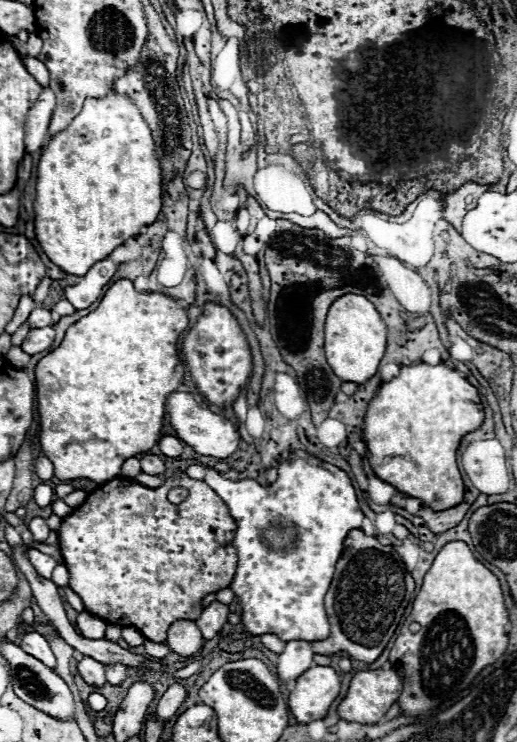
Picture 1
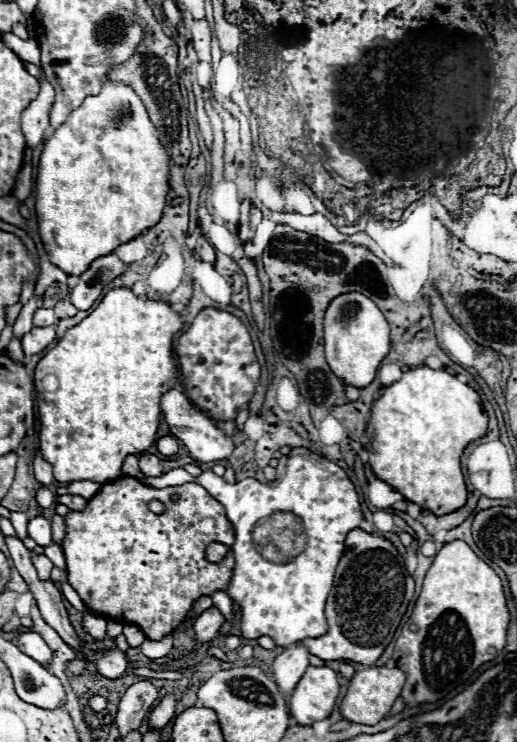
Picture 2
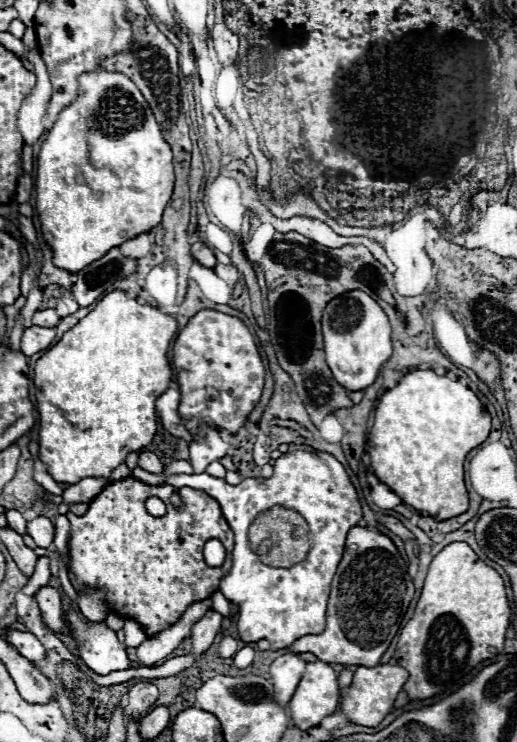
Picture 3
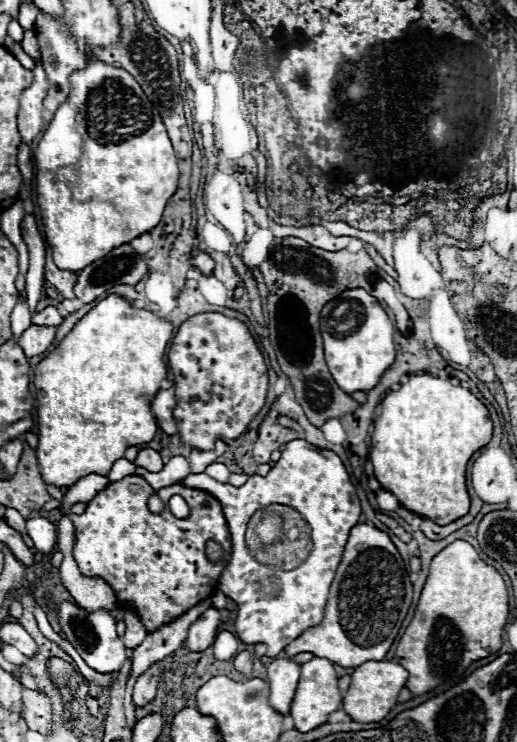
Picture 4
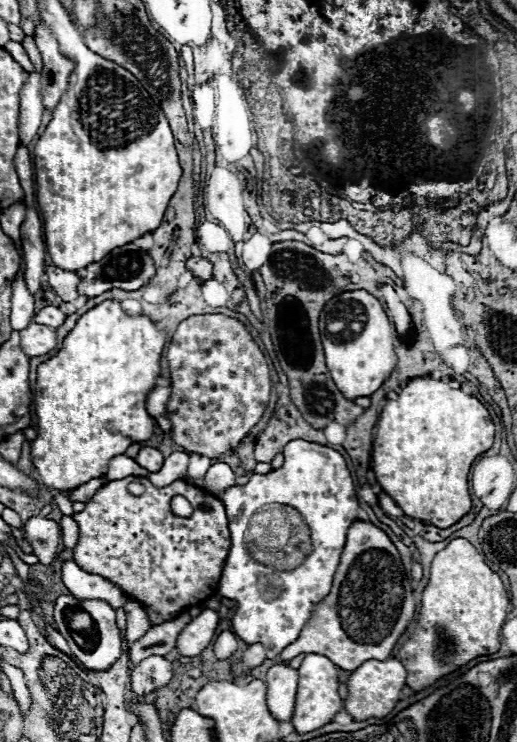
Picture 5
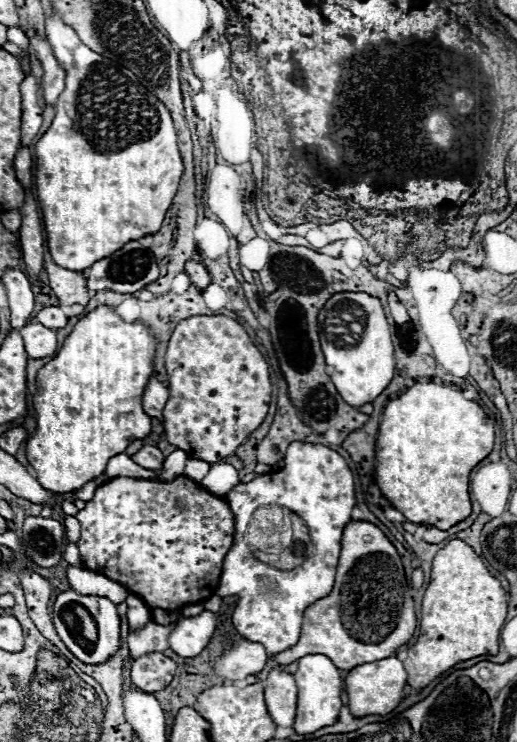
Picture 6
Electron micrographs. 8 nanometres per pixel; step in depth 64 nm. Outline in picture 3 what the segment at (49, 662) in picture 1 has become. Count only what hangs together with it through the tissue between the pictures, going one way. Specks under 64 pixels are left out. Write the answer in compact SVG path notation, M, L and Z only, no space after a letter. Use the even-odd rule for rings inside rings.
M8 630L6 640L18 648L18 652L22 656L26 656L32 662L40 662L42 658L46 658L46 648L42 646L42 642L38 642L38 638L34 638L34 634L30 632L20 632L20 630Z

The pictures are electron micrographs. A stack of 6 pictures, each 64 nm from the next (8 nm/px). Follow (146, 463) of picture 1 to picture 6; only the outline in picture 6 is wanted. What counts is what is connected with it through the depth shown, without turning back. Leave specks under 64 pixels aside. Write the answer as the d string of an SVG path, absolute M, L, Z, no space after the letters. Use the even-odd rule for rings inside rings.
M142 446L142 448L132 456L132 460L134 460L136 464L140 464L142 468L158 470L158 468L162 468L164 456L162 456L162 452L160 452L158 448L154 448L154 446Z

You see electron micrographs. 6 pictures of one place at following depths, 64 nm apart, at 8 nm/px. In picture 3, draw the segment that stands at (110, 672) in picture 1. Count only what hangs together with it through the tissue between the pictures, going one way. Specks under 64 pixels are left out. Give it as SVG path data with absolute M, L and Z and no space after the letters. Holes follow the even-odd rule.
M66 610L66 620L76 648L80 650L80 658L90 670L106 676L130 668L124 646L116 640L116 634L106 626L106 622L90 622L80 618L74 610Z

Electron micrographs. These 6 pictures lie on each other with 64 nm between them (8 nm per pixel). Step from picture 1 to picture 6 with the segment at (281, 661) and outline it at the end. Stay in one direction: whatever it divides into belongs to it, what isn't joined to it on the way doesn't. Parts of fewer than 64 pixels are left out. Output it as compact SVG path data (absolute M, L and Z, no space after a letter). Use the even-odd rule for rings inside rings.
M282 668L270 670L266 682L266 706L278 726L292 726L296 716L296 680Z

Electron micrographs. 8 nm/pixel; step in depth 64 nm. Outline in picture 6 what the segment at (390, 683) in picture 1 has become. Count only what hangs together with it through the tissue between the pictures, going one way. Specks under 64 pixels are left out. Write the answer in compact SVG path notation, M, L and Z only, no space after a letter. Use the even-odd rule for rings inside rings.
M386 658L386 660L356 666L346 676L348 708L356 718L362 718L368 714L384 716L400 704L400 700L404 698L404 692L402 692L404 686L406 686L406 670L398 658Z

